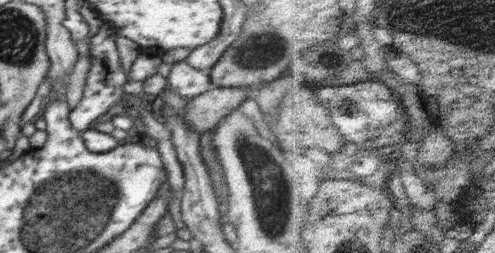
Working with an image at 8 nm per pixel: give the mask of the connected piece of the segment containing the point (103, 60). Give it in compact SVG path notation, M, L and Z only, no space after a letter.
M106 25L91 40L92 50L89 57L92 68L90 68L84 88L84 97L74 110L70 109L69 114L71 126L80 132L88 130L94 119L106 114L114 105L122 101L122 95L124 94L122 87L127 82L127 75L120 66L120 57L116 49L116 37L115 30L110 25Z

